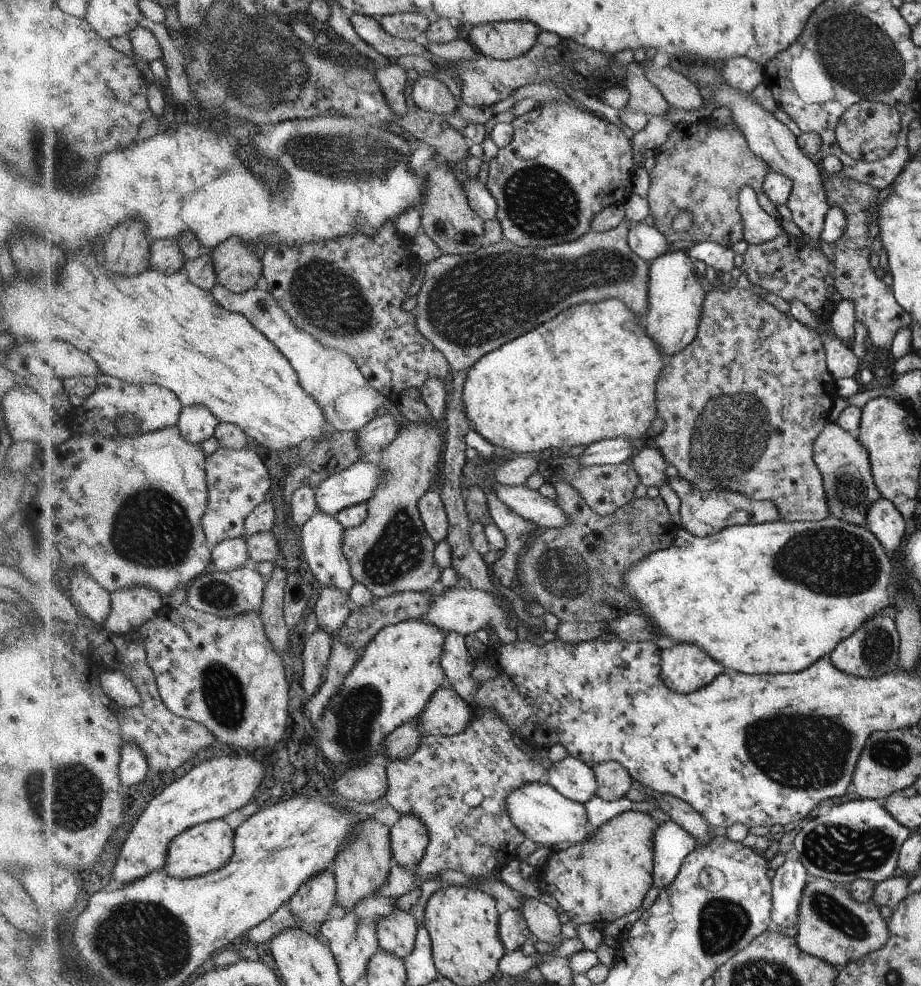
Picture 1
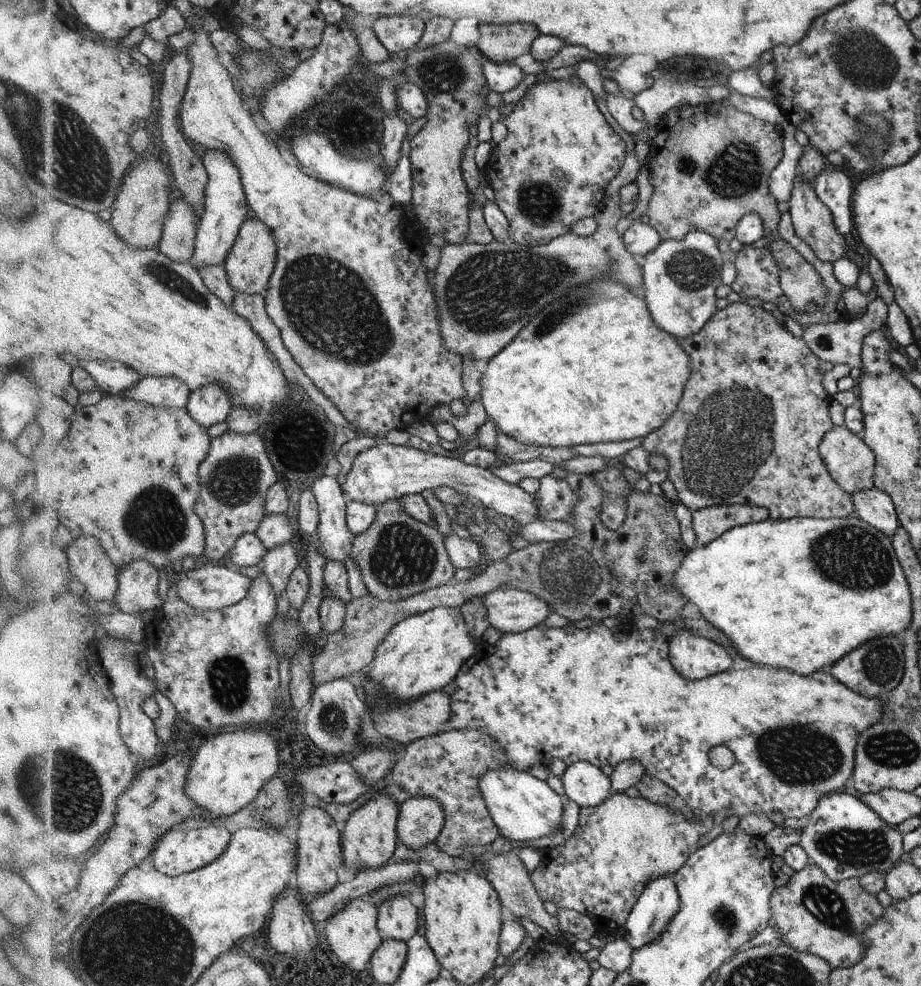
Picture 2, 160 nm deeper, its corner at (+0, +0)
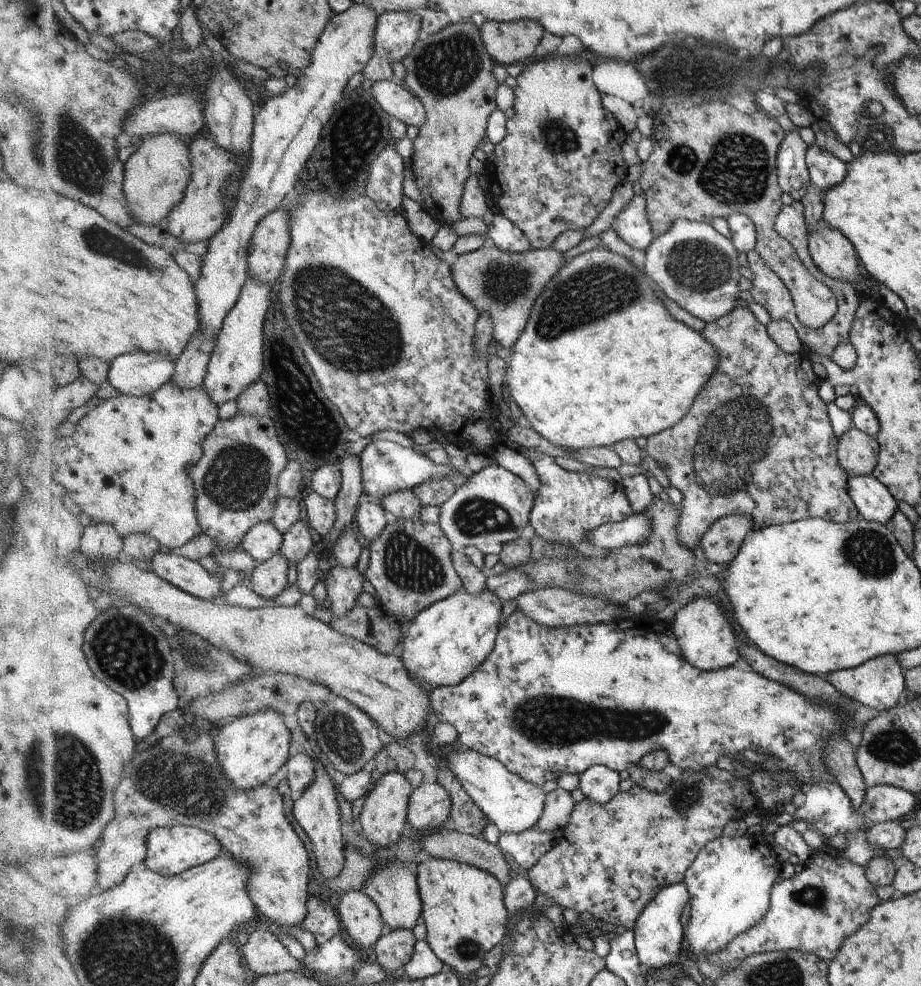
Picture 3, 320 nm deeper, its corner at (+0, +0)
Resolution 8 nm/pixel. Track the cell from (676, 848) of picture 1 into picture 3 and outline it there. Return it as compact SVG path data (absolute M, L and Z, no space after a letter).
M684 881L665 887L641 913L632 930L635 934L635 947L638 960L644 970L663 969L676 965L681 956L681 943L683 942L683 929L680 915L689 892Z

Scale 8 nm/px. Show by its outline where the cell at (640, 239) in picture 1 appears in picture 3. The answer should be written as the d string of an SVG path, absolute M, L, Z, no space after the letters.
M643 194L634 195L614 219L613 229L618 236L638 250L647 250L657 234L654 234L648 215L647 200Z

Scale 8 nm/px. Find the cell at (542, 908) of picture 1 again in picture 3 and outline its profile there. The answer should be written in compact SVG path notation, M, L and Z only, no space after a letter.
M432 832L420 840L422 854L427 857L454 860L484 870L498 879L502 886L514 876L511 865L502 850L486 842L483 837L466 835L460 832Z

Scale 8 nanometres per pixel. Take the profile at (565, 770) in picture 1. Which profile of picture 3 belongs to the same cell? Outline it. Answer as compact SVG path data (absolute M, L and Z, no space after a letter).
M592 765L590 769L579 774L579 788L586 799L606 804L619 791L618 773L604 765Z

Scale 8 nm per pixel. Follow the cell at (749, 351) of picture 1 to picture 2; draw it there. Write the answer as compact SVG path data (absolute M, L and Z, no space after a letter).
M740 299L738 302L724 303L721 310L712 314L711 321L707 323L699 332L680 340L680 346L684 347L684 352L688 354L691 362L691 378L688 378L687 385L684 386L683 397L680 398L677 410L660 426L659 430L642 437L642 447L650 454L658 452L664 454L670 462L668 468L668 479L676 490L680 503L690 511L699 510L708 506L719 505L749 505L763 507L771 512L771 520L787 520L795 517L814 517L818 519L847 518L854 512L854 502L850 494L846 494L834 480L822 458L820 458L820 442L822 436L832 429L832 420L828 416L828 406L830 406L830 394L826 394L822 388L822 376L818 374L818 356L804 343L802 338L795 337L786 326L780 324L776 318L767 310L758 306L756 302Z

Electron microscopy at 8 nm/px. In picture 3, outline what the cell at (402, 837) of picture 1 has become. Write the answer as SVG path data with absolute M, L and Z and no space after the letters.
M438 782L422 783L411 795L408 804L408 823L413 830L432 833L449 817L451 794Z

